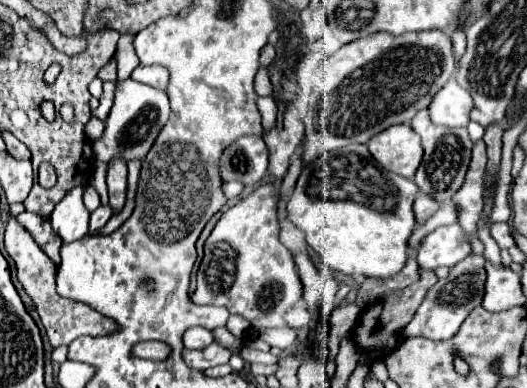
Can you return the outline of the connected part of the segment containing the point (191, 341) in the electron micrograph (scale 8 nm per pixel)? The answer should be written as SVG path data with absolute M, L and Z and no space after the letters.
M191 328L183 336L183 344L187 350L203 350L213 342L213 334L203 328Z

